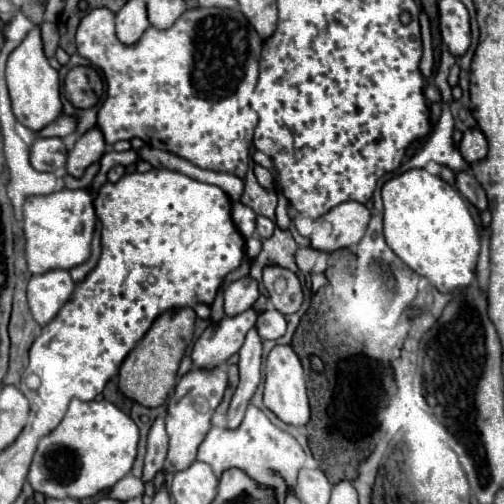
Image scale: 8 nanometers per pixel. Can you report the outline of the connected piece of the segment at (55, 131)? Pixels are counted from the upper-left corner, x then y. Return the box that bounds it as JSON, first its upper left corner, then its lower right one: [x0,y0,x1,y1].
[39,115,77,137]

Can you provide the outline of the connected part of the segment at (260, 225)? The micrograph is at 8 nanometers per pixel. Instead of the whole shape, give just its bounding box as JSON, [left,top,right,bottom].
[257,217,275,239]

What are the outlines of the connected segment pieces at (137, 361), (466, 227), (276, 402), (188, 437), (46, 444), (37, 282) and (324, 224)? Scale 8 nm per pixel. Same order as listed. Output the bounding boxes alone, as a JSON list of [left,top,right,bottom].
[[119,307,197,407],[381,169,479,293],[265,345,309,425],[165,367,227,473],[27,399,137,499],[27,269,75,325],[311,201,371,253]]

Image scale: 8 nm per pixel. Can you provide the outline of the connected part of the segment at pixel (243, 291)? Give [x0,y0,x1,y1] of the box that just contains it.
[225,277,259,317]

